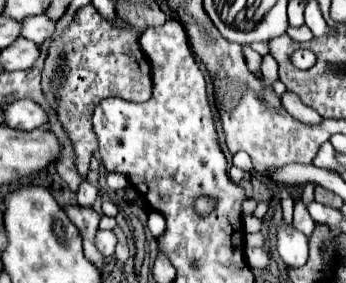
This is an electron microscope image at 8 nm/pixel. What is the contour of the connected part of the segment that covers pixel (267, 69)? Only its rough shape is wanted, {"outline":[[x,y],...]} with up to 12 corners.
{"outline":[[270,54],[262,56],[256,76],[272,90],[278,76],[278,62]]}

